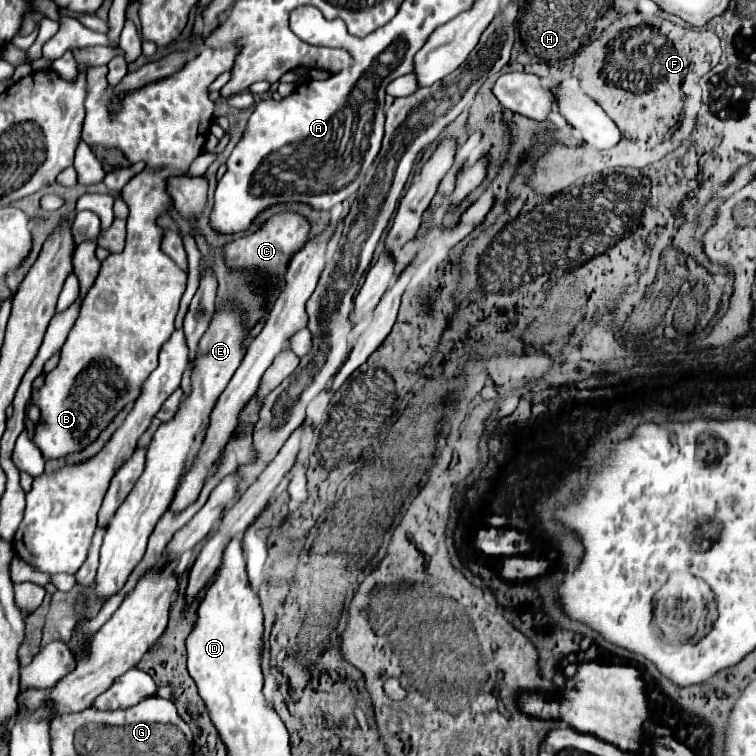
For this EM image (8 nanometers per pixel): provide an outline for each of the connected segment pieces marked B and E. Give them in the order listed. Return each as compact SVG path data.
M229 45L223 49L205 47L195 59L187 61L185 67L171 77L153 81L151 85L143 85L143 89L135 89L135 93L127 93L127 97L123 97L123 109L119 109L119 117L115 117L115 121L107 121L107 101L111 101L111 93L115 93L115 87L107 81L107 67L101 65L87 71L89 95L85 99L87 117L83 125L83 141L91 147L101 145L107 149L119 149L129 163L143 161L145 169L121 189L121 199L129 207L125 249L121 253L111 253L101 263L99 275L87 297L83 299L81 315L77 317L61 349L59 365L45 375L45 383L31 395L31 403L37 405L41 411L41 421L35 425L33 443L41 449L47 461L77 453L99 439L101 431L107 429L117 413L127 403L135 401L135 397L139 397L143 381L147 381L157 365L163 341L167 341L167 337L171 337L173 333L173 321L179 309L179 299L187 285L187 273L183 273L171 261L171 257L163 253L161 239L165 229L157 225L157 219L159 215L169 213L169 209L173 207L173 197L169 197L167 191L167 179L187 175L195 157L203 153L203 145L207 141L207 133L215 113L215 101L209 97L209 87L221 73L233 67L239 49L241 45Z
M227 309L223 313L215 313L209 331L199 341L191 395L183 397L177 415L171 421L163 423L153 435L153 441L147 449L147 467L143 475L139 477L139 481L135 483L133 491L129 493L127 501L117 509L115 517L111 519L105 531L103 545L101 545L101 561L99 561L99 569L95 577L95 597L99 597L103 603L107 603L113 595L117 595L125 587L133 569L141 563L147 549L147 539L153 527L157 525L159 517L167 511L173 499L173 493L177 489L177 481L183 471L187 453L193 445L193 439L197 431L201 429L203 419L207 417L213 403L223 393L223 389L227 387L229 379L233 377L235 369L239 367L243 359L243 353L241 353L243 339L245 339L245 331L235 313Z

